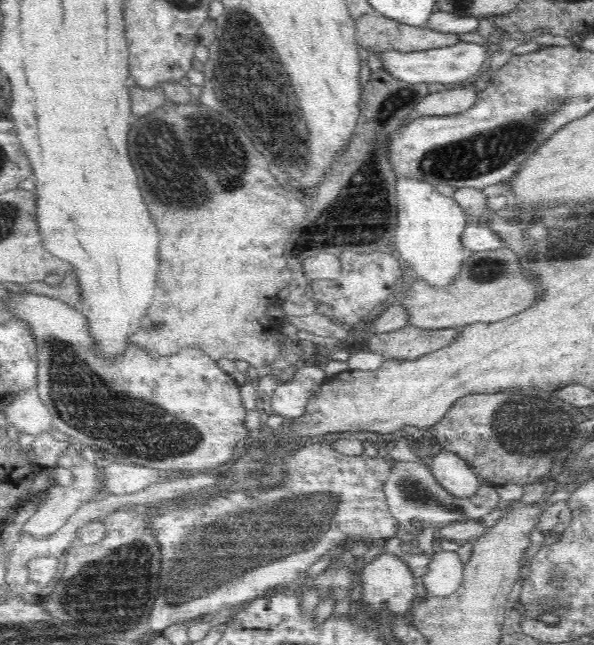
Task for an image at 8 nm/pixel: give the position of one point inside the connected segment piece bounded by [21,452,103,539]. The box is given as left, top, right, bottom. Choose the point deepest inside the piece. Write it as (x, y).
(61, 502)

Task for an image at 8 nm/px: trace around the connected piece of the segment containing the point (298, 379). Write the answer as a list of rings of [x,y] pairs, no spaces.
[[[311,361],[301,364],[290,382],[279,382],[271,395],[268,411],[288,419],[302,416],[310,398],[322,389],[327,378],[323,367],[320,368]]]

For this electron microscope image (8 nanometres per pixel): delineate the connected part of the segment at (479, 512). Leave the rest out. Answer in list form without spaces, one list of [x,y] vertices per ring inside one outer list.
[[[394,461],[383,491],[389,511],[401,526],[400,530],[411,537],[420,534],[423,530],[432,531],[449,523],[481,520],[484,514],[494,512],[497,508],[504,506],[503,500],[500,499],[492,484],[482,481],[469,499],[460,499],[438,484],[430,466],[415,461]]]

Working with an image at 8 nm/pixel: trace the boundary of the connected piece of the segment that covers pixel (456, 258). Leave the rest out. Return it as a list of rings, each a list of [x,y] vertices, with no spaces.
[[[412,177],[396,182],[398,222],[392,251],[404,266],[416,272],[429,286],[446,288],[462,272],[462,263],[471,252],[462,246],[461,234],[470,221],[464,209],[452,198],[436,191],[435,185]]]

